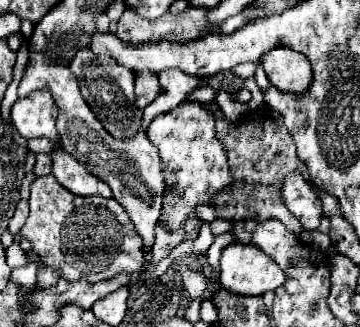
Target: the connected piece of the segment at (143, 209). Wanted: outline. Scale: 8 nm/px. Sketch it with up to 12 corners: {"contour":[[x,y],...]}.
{"contour":[[28,54],[18,98],[50,90],[62,148],[112,188],[152,258],[164,176],[146,132],[110,136],[70,68]]}

